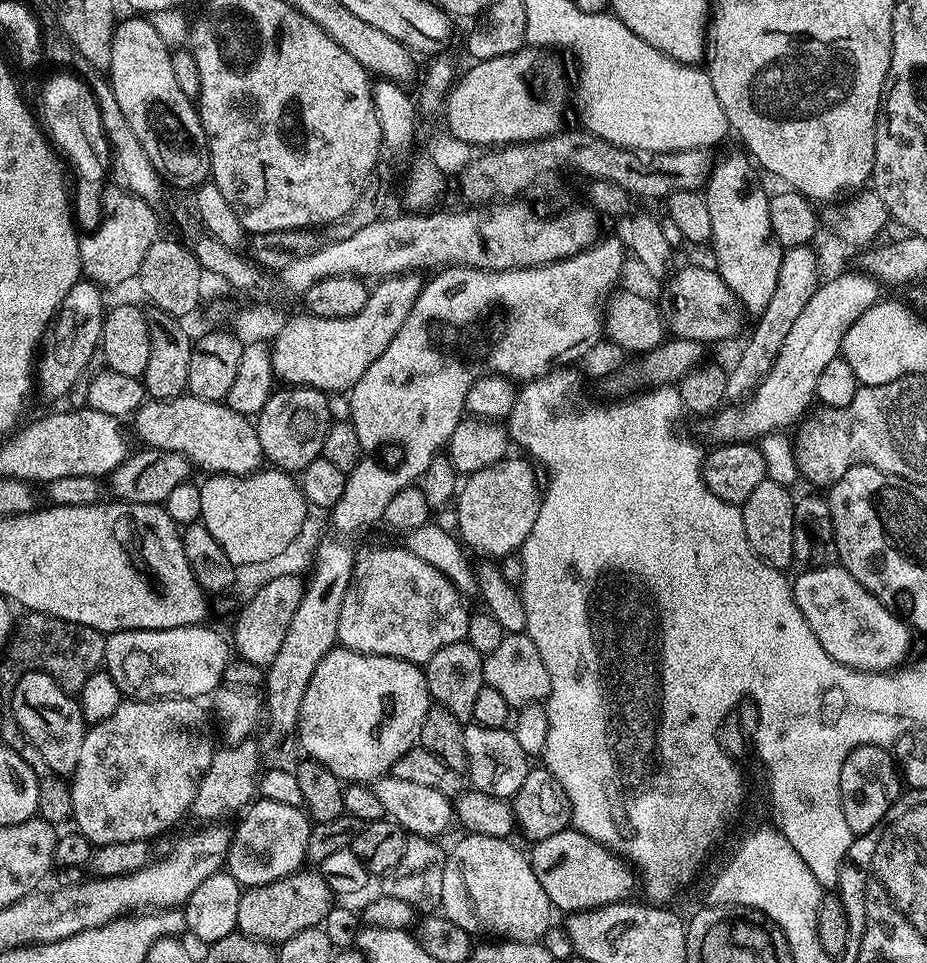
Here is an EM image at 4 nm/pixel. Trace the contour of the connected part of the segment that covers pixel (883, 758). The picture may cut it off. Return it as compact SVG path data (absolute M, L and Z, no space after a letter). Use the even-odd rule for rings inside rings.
M863 744L858 746L842 762L842 778L840 779L840 797L842 798L842 814L846 814L846 826L850 826L853 837L866 834L882 822L882 818L890 810L890 806L902 795L902 777L893 753L879 744Z

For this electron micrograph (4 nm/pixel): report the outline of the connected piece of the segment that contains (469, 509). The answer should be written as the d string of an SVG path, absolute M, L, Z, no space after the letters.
M505 458L497 464L486 466L486 470L471 473L465 479L468 480L465 484L463 481L454 500L455 531L459 539L465 549L473 553L485 552L488 558L503 558L519 553L538 518L542 488L536 485L537 469L527 459L512 459Z

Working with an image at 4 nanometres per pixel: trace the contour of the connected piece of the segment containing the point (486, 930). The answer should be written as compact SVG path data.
M464 834L447 853L439 907L450 922L462 926L462 930L477 937L517 940L527 944L540 942L548 929L553 927L554 909L550 898L546 898L546 890L542 890L542 885L538 882L538 874L534 874L531 859L525 853L523 856L512 842L508 838Z

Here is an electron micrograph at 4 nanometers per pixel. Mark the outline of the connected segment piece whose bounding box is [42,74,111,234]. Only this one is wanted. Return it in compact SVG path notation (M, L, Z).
M56 74L50 77L42 88L42 114L44 126L51 141L59 146L70 156L74 168L78 174L78 188L73 189L73 219L76 221L77 229L83 233L94 231L103 220L103 185L99 184L106 180L111 165L111 148L105 138L102 126L101 114L98 110L97 100L93 96L87 81L70 74Z

